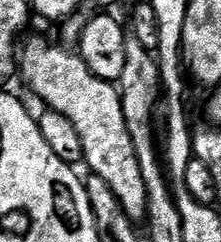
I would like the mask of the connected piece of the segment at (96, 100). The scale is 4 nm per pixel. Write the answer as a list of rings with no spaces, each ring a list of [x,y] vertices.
[[[31,37],[21,45],[21,77],[27,80],[27,85],[44,101],[46,108],[52,113],[65,115],[73,127],[77,127],[77,135],[81,135],[83,144],[83,161],[91,168],[94,176],[105,179],[109,183],[109,191],[117,195],[125,215],[136,223],[142,222],[147,215],[147,192],[145,179],[141,179],[141,163],[137,163],[137,151],[133,147],[133,139],[129,135],[129,127],[125,123],[125,111],[120,90],[114,84],[89,71],[78,52],[62,49],[59,45],[50,45],[43,37]]]

